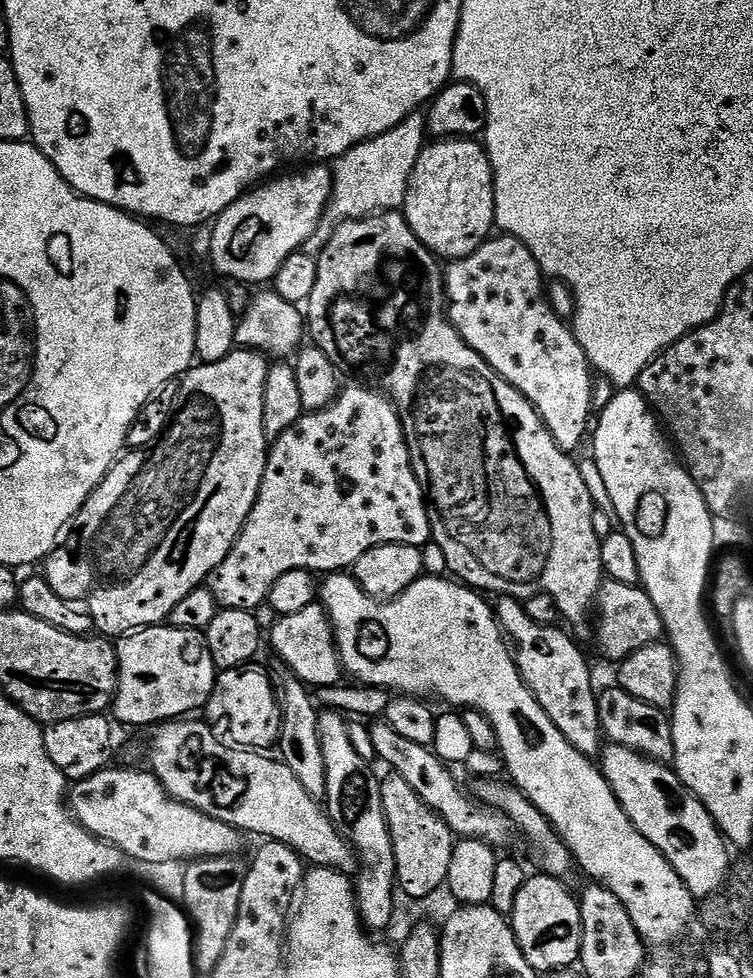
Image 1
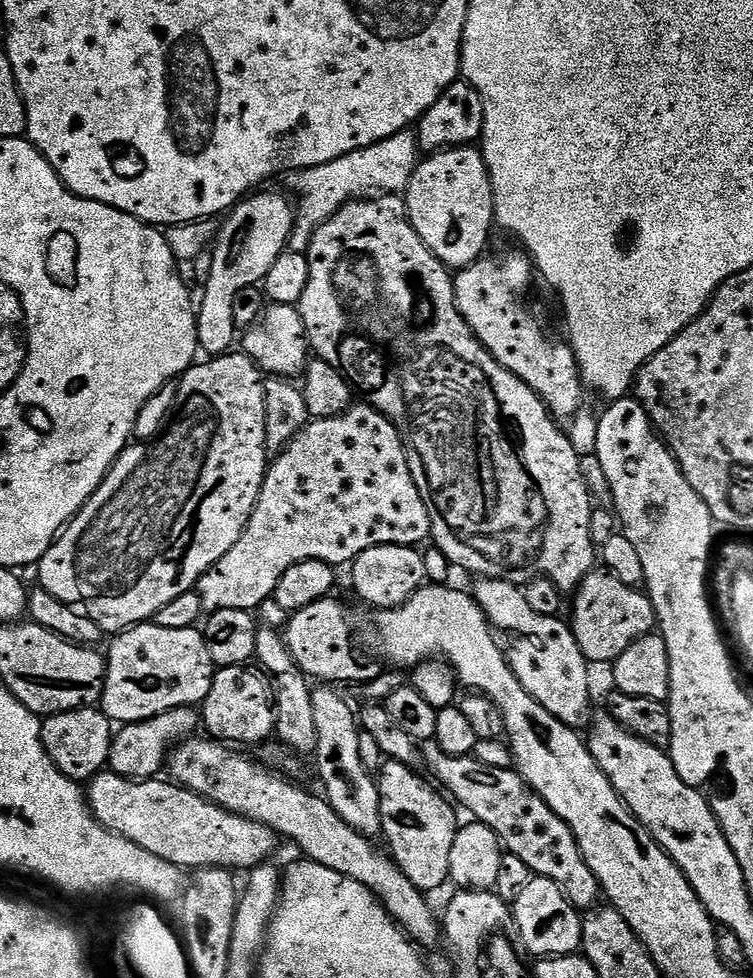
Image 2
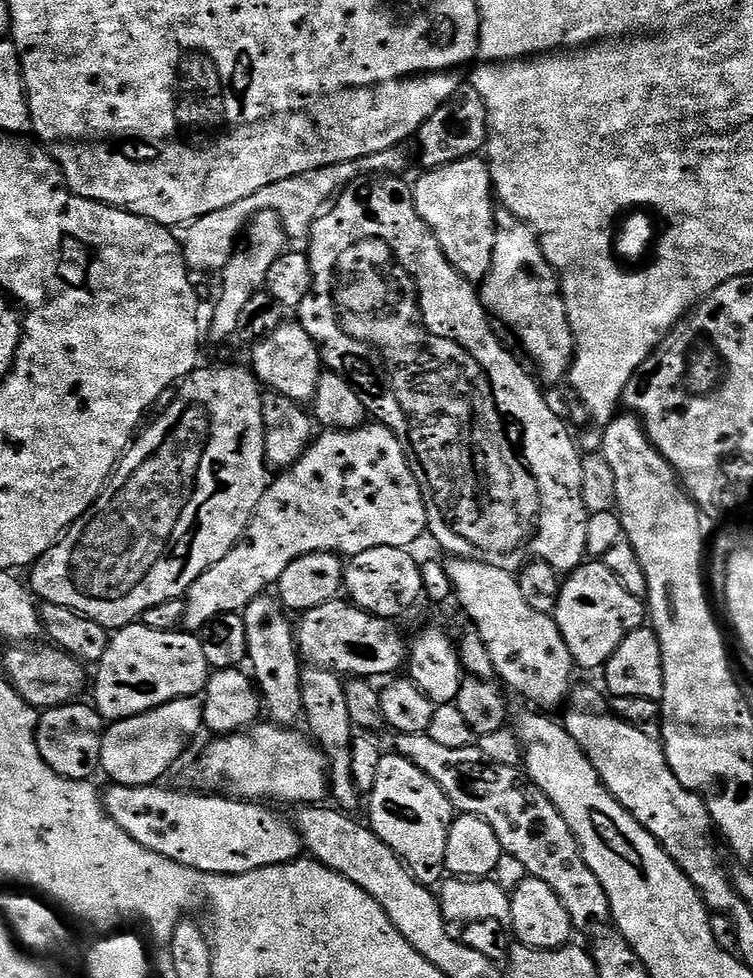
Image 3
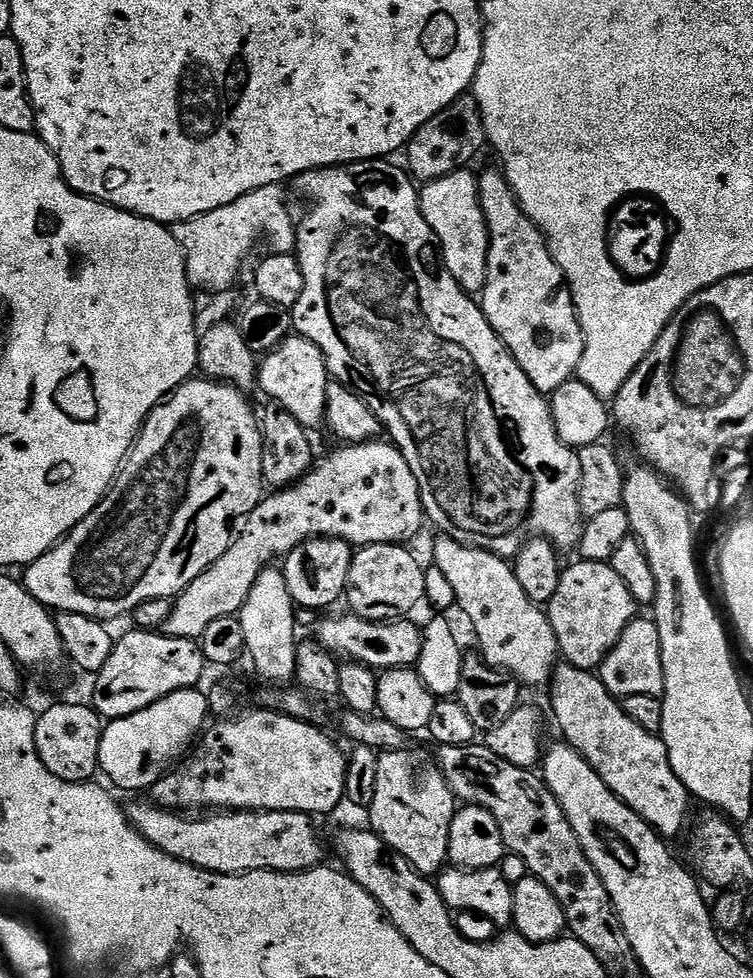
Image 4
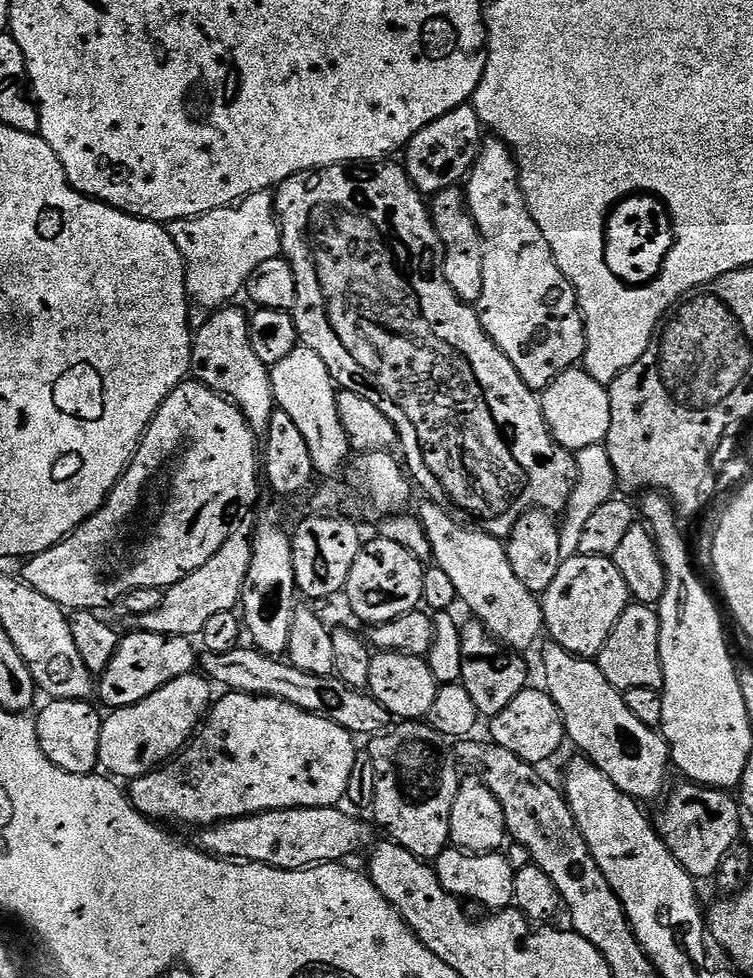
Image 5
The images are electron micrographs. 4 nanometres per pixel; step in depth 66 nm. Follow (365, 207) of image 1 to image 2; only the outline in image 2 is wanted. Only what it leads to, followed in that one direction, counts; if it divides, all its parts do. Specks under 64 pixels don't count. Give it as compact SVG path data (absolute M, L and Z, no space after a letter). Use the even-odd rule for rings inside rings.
M405 130L382 142L374 142L374 146L366 146L362 150L342 154L342 158L334 158L334 162L326 162L322 166L305 168L295 173L291 180L293 186L304 195L304 217L301 220L299 217L298 223L293 227L291 251L304 252L317 228L351 200L375 198L381 194L403 193L407 189L417 163L416 133Z

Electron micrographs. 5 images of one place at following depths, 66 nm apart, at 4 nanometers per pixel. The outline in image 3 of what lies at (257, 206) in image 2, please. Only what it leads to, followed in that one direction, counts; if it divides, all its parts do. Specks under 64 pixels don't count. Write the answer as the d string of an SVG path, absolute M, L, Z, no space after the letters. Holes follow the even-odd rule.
M265 210L255 212L248 221L242 233L242 247L228 261L223 269L224 281L220 284L220 301L212 312L212 336L216 340L224 340L228 335L237 331L239 312L243 308L244 301L257 290L264 288L266 274L270 266L286 248L286 233L284 223L280 221L277 212ZM244 244L244 249L243 248ZM241 251L241 252L240 252Z

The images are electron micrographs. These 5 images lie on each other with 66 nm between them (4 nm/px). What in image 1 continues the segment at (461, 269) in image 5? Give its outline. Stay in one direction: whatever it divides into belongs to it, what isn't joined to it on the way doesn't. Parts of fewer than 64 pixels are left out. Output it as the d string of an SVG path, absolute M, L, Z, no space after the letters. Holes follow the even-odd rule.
M440 138L424 147L406 190L402 215L424 247L437 257L448 256L449 261L461 260L463 256L474 254L474 250L481 248L484 241L493 235L496 223L492 163L483 143L476 138Z

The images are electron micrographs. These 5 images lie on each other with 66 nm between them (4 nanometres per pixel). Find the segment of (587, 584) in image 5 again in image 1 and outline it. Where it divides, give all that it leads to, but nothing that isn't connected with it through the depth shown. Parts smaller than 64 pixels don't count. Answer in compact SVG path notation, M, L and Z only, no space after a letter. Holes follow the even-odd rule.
M605 579L594 605L596 648L608 660L619 662L646 646L657 643L665 635L658 606L650 602L650 594L635 584L623 584Z

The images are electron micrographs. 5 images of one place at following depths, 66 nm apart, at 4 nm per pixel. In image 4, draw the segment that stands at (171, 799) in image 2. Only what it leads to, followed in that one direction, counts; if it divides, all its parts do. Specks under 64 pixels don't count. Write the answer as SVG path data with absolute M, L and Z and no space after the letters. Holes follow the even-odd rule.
M151 799L136 800L132 805L127 805L128 821L131 822L142 835L147 838L154 847L162 850L166 854L170 854L174 858L178 858L187 864L198 866L202 870L210 870L211 872L221 872L222 874L234 874L235 872L303 872L306 868L314 868L325 863L324 860L324 844L320 841L320 832L316 829L316 824L311 815L307 812L238 812L235 810L216 810L211 814L200 814L197 820L191 820L191 815L185 814L180 810L171 808L161 808L159 804Z

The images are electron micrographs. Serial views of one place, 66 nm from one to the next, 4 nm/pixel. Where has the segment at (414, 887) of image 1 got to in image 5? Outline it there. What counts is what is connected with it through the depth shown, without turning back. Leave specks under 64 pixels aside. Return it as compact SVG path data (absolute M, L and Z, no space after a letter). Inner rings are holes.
M400 722L391 730L375 737L366 748L366 754L374 762L376 793L371 811L376 812L375 823L389 832L391 839L410 854L425 862L434 862L441 856L450 841L450 810L454 810L454 798L462 779L457 757L448 747L449 741L436 733L427 722Z

